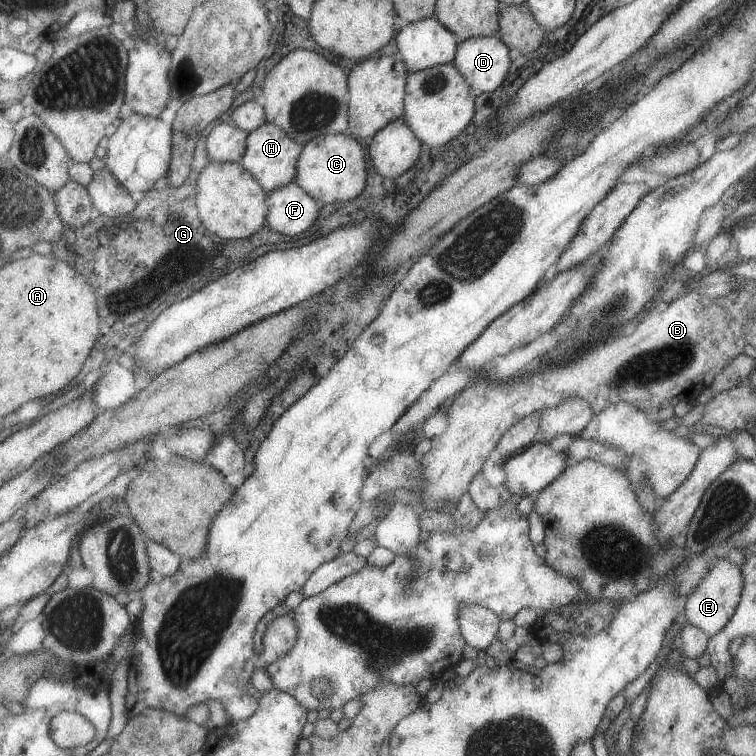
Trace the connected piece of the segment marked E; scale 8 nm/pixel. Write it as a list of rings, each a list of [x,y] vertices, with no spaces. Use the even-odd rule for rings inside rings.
[[[726,558],[716,559],[686,598],[683,614],[686,616],[687,623],[699,628],[708,637],[714,635],[734,613],[742,593],[743,583],[739,565],[733,561],[729,562]]]

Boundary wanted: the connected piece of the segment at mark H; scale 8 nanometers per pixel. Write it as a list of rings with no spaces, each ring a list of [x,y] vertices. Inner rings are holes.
[[[267,122],[261,128],[249,133],[248,147],[241,164],[258,178],[263,188],[269,193],[283,188],[298,177],[298,162],[304,146],[299,144],[283,127]]]

